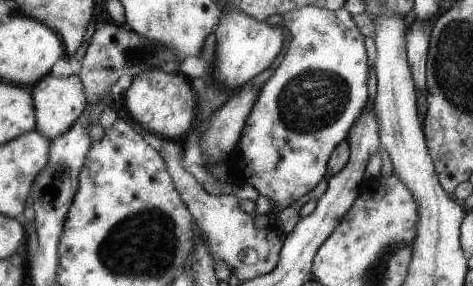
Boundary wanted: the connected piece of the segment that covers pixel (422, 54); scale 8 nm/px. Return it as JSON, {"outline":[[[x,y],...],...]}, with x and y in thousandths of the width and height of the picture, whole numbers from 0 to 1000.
{"outline":[[[875,70],[858,105],[858,199],[867,224],[869,276],[875,280],[877,318],[899,318],[899,227],[907,164],[911,94],[907,80]]]}

